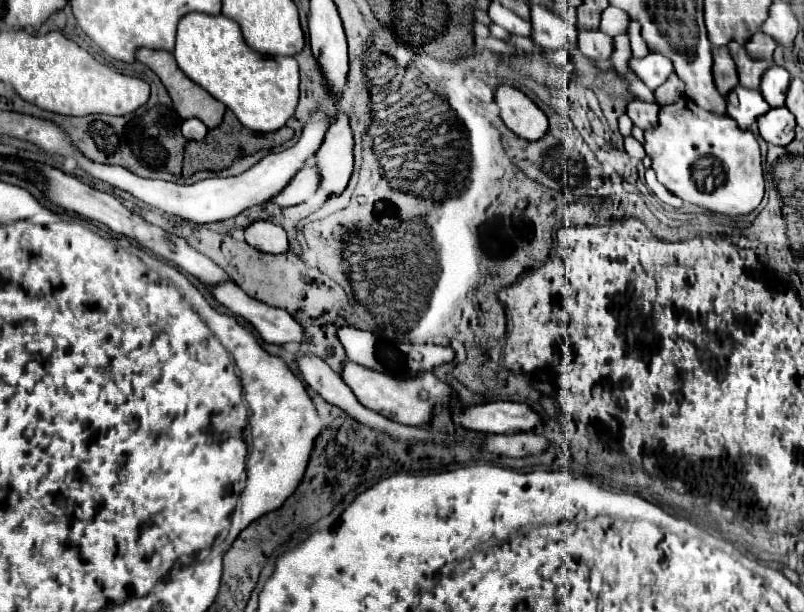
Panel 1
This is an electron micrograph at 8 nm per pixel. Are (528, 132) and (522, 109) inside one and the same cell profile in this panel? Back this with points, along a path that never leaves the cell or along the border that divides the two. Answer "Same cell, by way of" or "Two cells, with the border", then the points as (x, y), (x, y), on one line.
Same cell, by way of (524, 121)

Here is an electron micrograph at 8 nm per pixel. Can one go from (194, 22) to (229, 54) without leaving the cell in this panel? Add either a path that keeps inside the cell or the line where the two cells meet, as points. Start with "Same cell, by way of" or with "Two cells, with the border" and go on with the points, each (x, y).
Same cell, by way of (208, 59), (227, 55)

